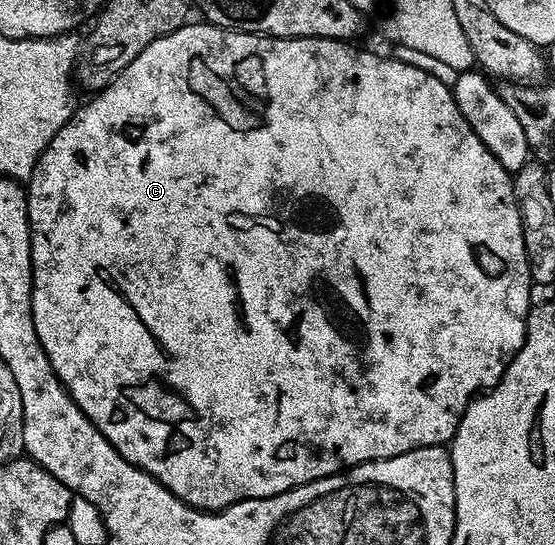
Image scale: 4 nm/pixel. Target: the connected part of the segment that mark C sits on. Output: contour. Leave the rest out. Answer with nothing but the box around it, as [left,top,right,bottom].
[27,21,531,511]

